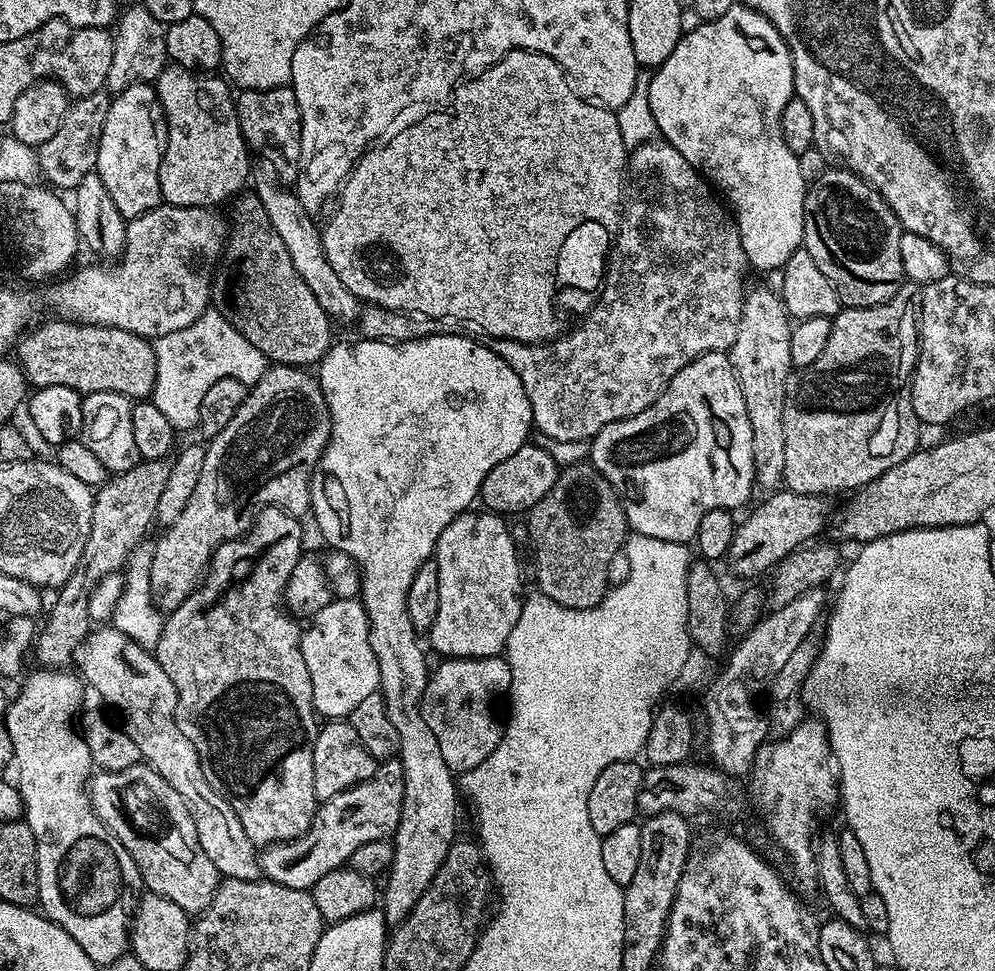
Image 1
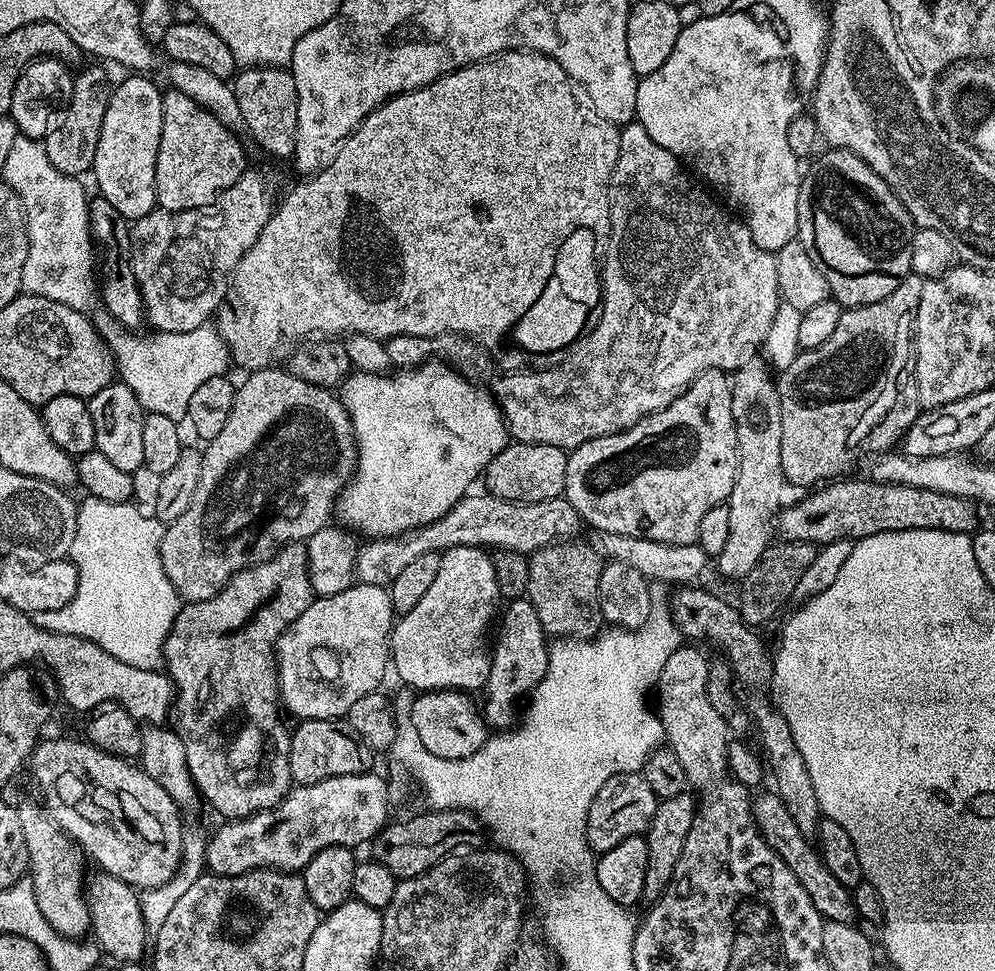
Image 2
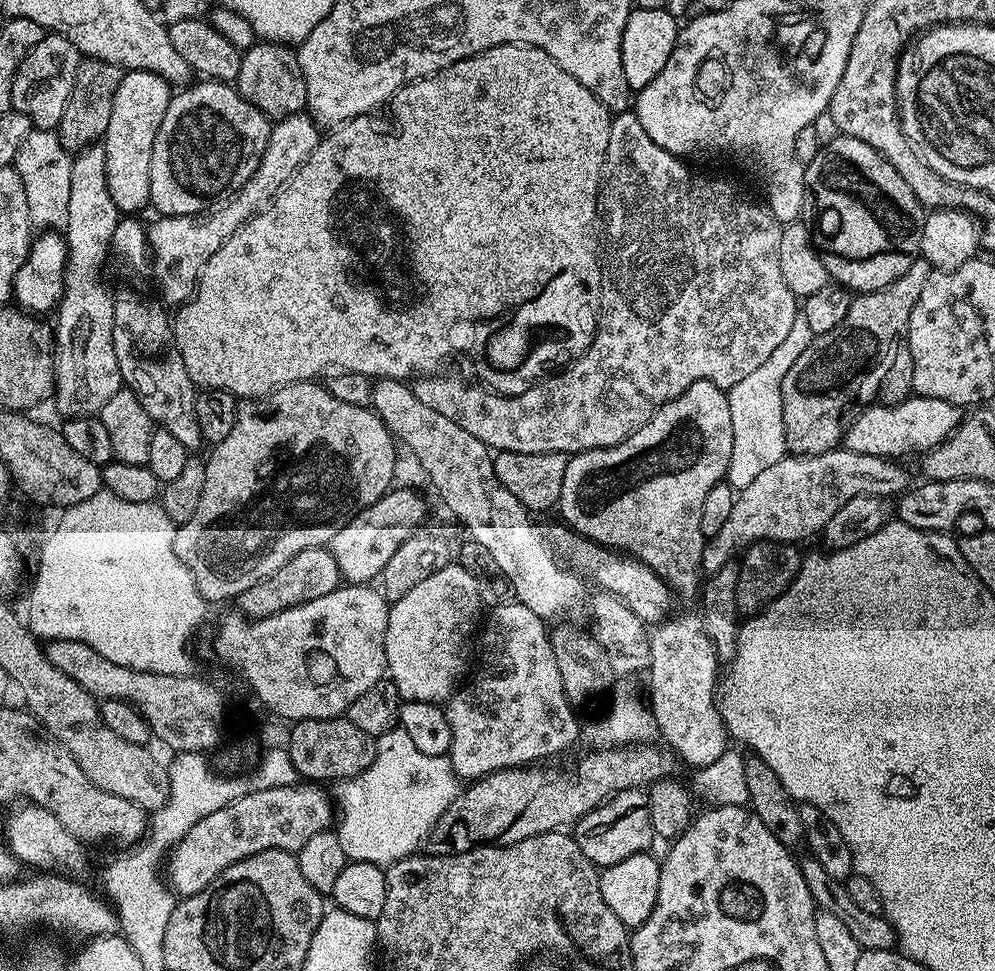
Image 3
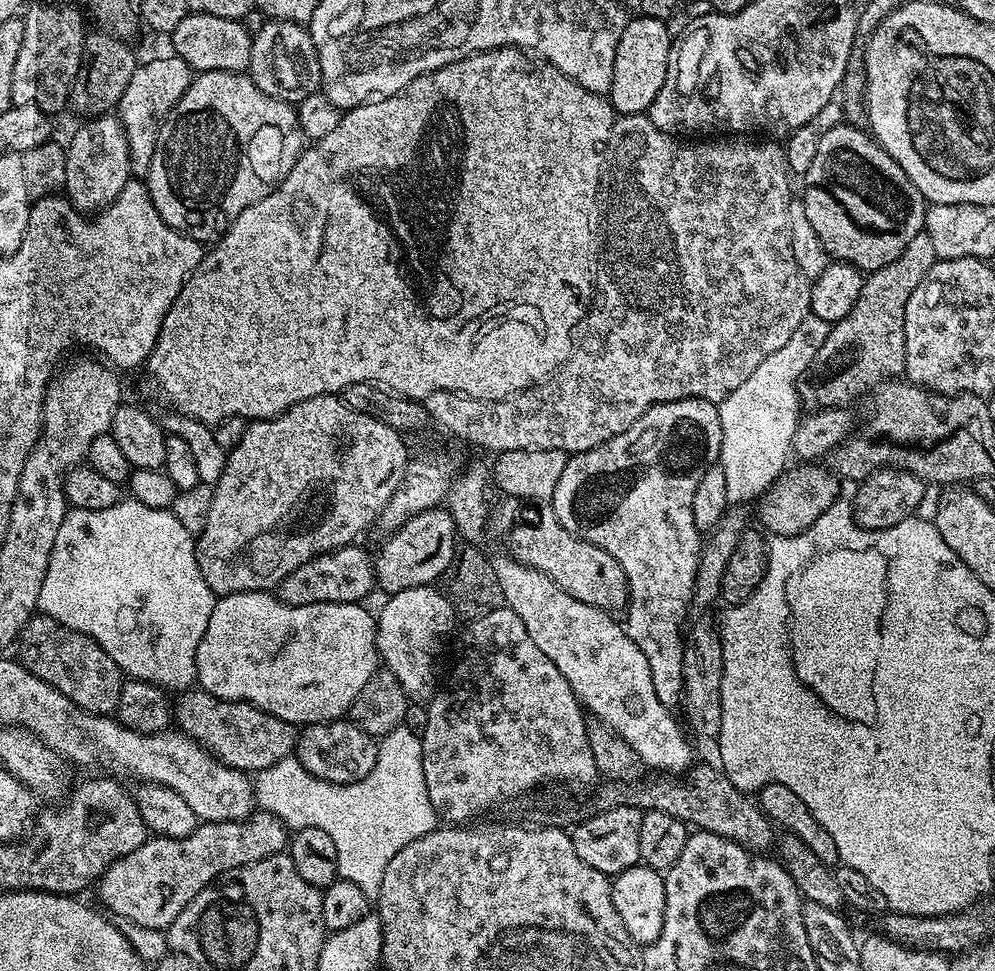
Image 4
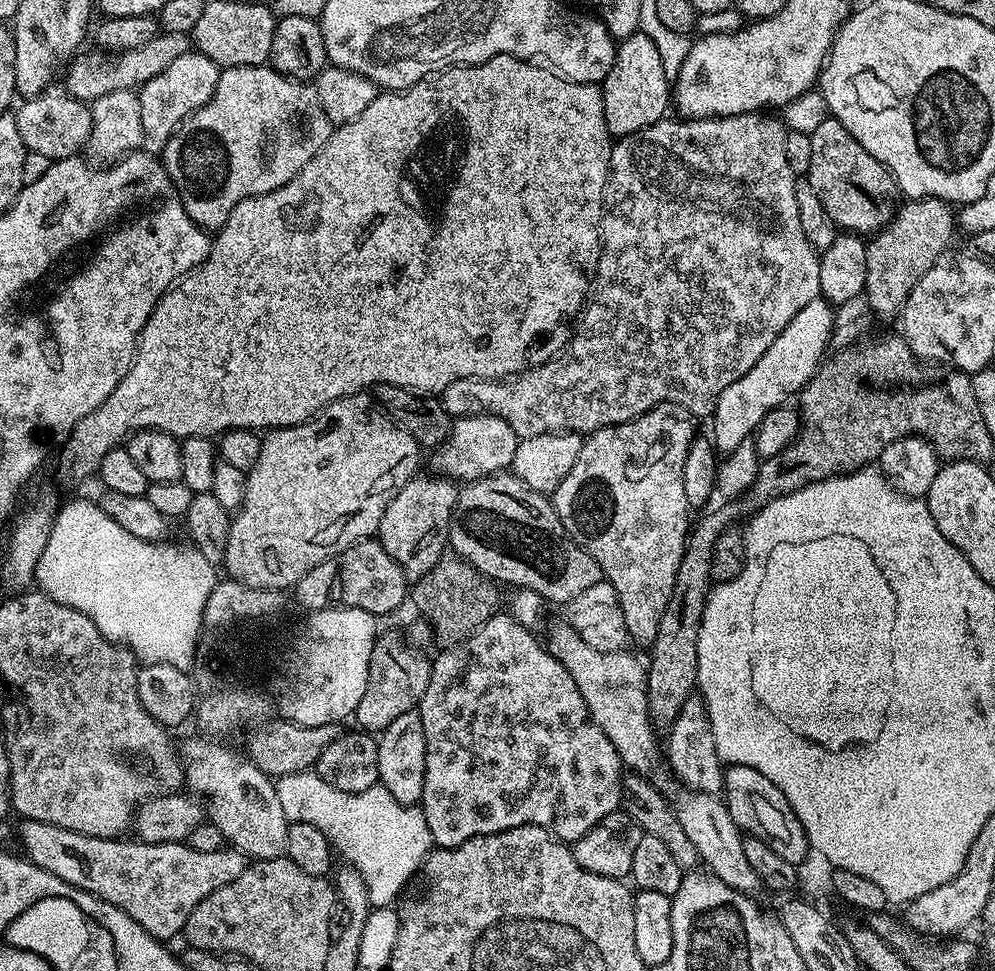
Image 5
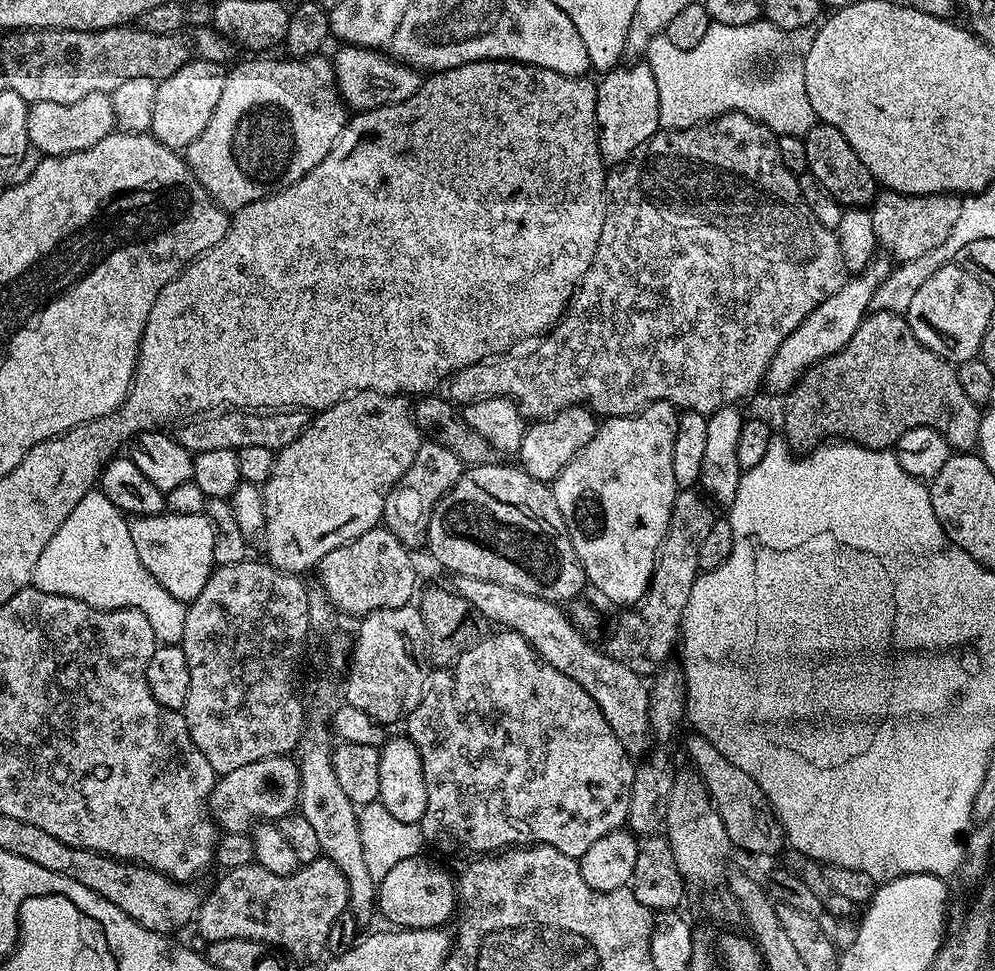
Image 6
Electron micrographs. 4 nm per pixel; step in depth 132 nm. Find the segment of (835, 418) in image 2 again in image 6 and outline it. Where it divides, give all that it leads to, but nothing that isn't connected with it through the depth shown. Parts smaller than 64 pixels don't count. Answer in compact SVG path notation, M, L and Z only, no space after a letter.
M884 190L872 201L870 211L874 222L877 245L883 251L885 248L893 256L893 261L903 262L914 258L922 258L922 254L926 254L929 250L934 250L938 246L942 246L942 242L946 242L947 236L950 235L950 230L954 227L954 221L958 218L958 214L962 214L962 199L956 194L908 196L904 192Z

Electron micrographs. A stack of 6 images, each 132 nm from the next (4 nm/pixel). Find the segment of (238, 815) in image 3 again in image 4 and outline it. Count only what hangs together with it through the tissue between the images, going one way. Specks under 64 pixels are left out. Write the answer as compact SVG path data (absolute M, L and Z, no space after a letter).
M267 810L253 811L245 820L200 822L186 838L149 838L134 854L115 860L98 881L100 900L115 916L130 918L138 926L166 930L217 876L267 856L279 856L289 844L290 832L284 821Z

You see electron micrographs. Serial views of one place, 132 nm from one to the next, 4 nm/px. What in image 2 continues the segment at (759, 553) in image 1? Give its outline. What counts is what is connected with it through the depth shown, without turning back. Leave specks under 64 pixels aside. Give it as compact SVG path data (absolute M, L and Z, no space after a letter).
M852 478L809 491L805 495L809 496L797 504L789 503L778 516L779 535L781 532L784 540L823 546L839 540L855 542L874 534L898 530L950 530L969 534L977 531L978 508L971 500L934 490L922 490L918 486L883 484L871 478L848 479Z

